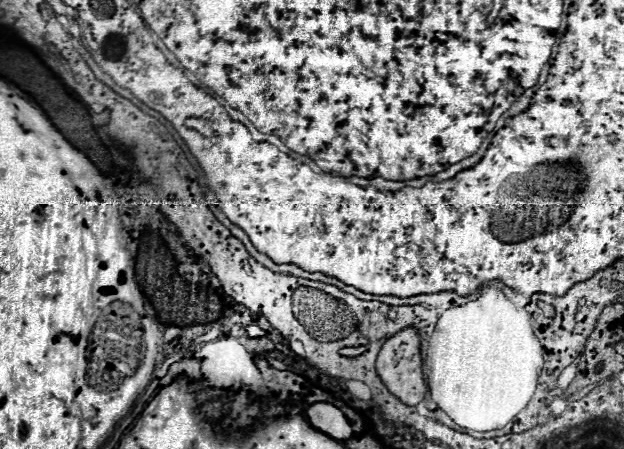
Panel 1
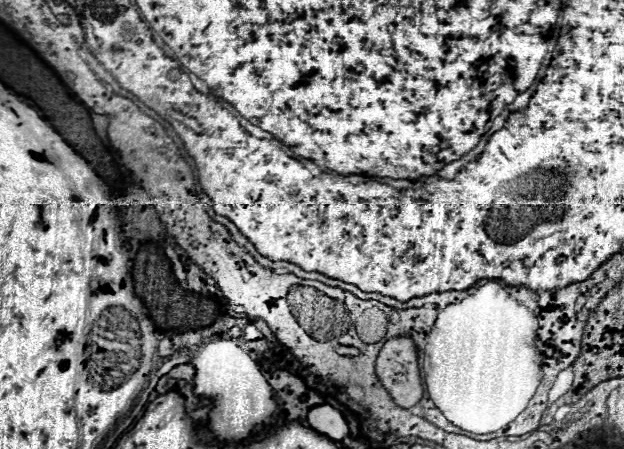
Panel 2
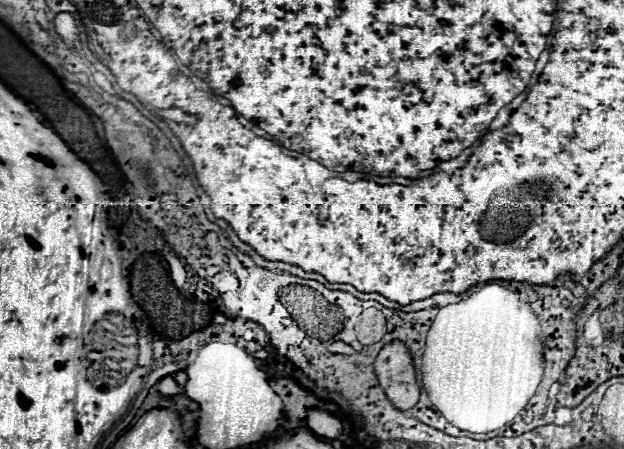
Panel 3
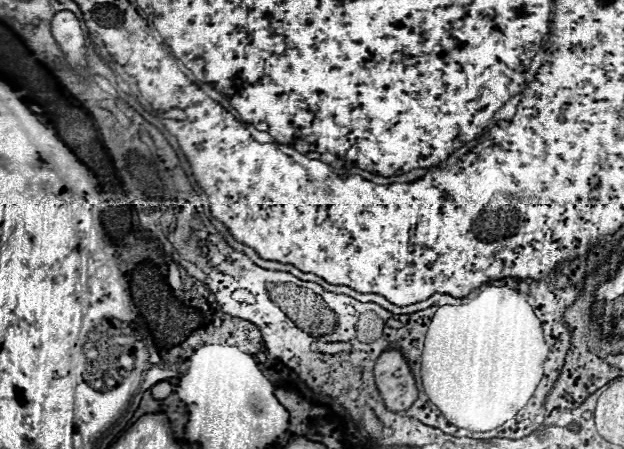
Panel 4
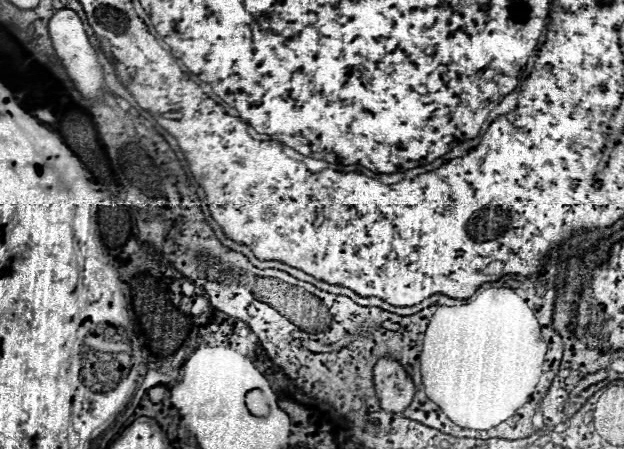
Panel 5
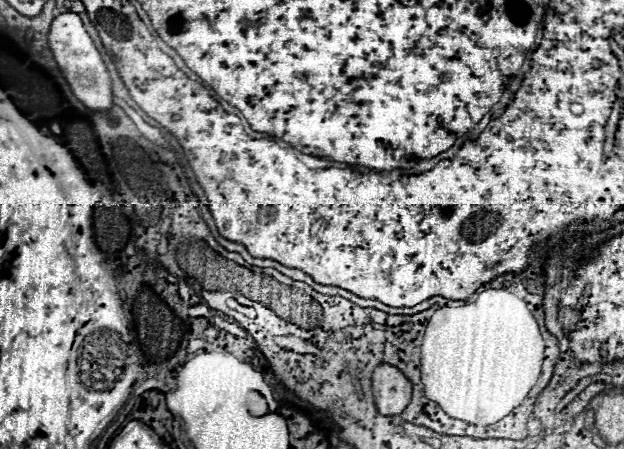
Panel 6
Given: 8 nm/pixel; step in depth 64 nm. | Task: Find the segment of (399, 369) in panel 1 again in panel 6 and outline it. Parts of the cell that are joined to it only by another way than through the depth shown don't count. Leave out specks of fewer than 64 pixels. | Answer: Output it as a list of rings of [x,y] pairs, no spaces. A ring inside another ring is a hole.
[[[380,364],[372,374],[372,392],[378,412],[394,416],[410,404],[412,382],[396,366]]]

